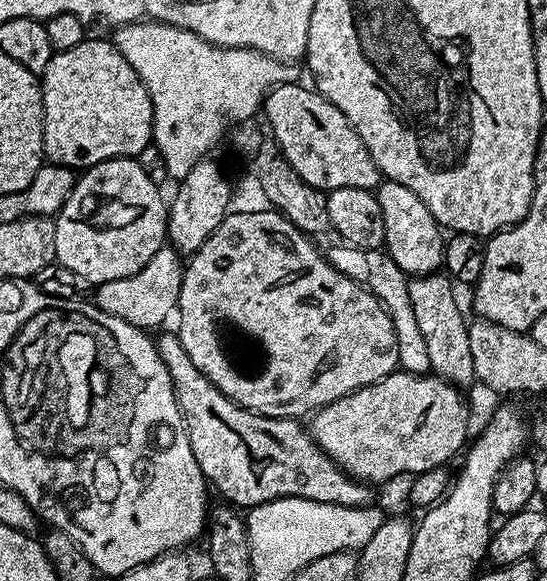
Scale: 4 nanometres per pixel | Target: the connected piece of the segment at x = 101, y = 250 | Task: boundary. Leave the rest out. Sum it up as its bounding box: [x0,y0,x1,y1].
[55,157,167,284]

